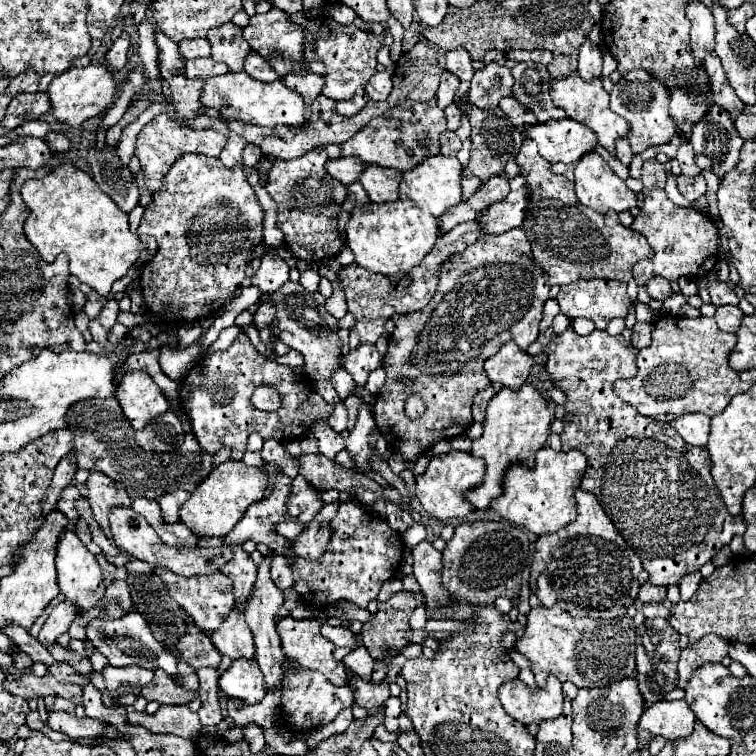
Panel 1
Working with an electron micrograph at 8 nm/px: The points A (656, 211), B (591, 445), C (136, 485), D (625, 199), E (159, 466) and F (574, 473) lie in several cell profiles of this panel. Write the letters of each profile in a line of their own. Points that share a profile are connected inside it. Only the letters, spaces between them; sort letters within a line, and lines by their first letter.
A
B
C E
D
F

